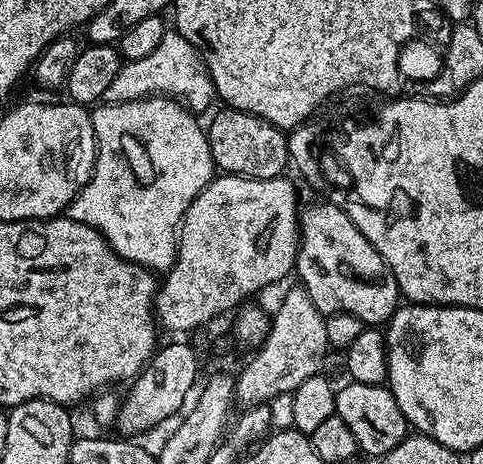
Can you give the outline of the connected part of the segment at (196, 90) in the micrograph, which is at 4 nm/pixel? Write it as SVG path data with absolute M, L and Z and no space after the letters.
M167 30L164 38L160 38L160 46L156 46L148 58L123 63L116 78L112 78L112 83L108 85L108 90L104 90L102 100L107 104L123 104L133 100L143 101L147 96L164 96L176 100L198 114L202 114L210 103L215 103L214 83L206 59L177 30Z

